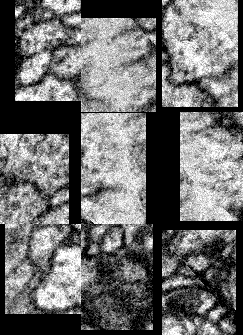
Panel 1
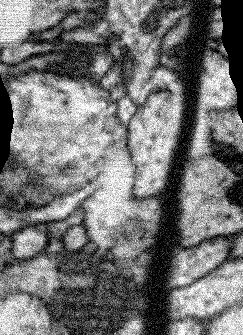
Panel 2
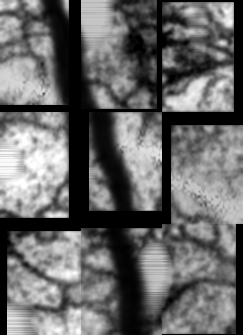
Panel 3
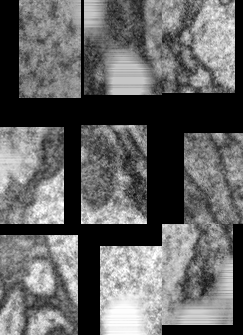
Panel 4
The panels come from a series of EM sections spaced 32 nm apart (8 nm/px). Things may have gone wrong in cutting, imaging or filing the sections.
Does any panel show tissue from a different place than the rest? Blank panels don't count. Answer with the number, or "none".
4

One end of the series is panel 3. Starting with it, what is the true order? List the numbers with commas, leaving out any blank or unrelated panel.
3, 2, 1

